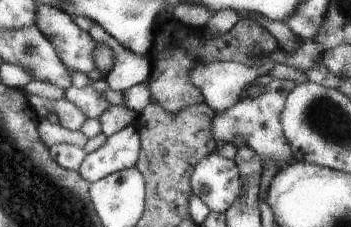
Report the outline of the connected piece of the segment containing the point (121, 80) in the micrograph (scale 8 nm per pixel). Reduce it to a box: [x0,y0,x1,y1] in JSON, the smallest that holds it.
[87,24,151,92]

